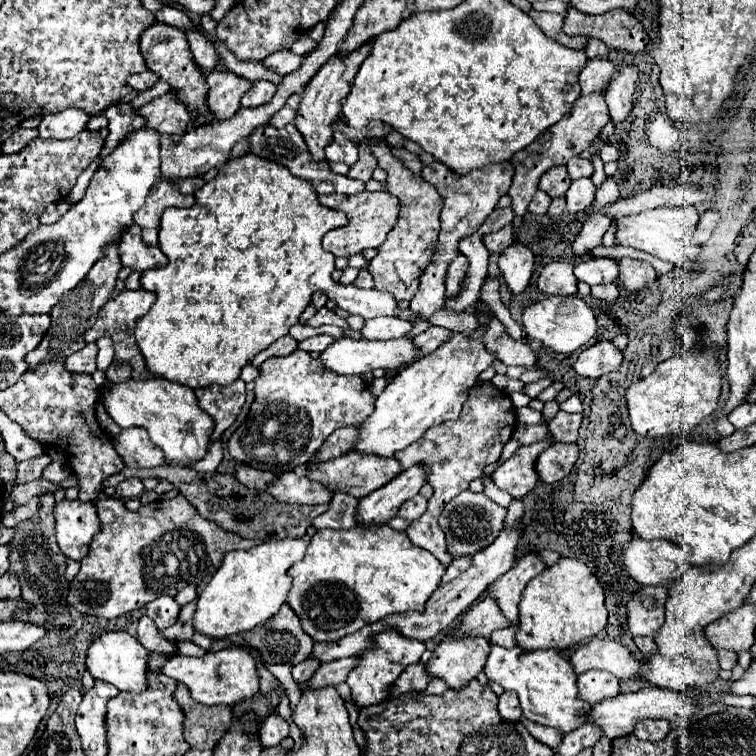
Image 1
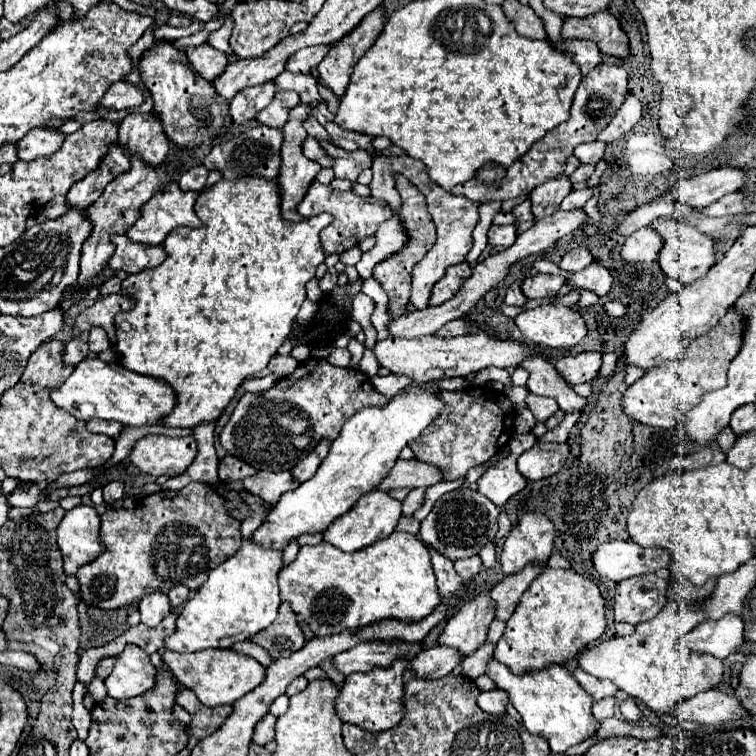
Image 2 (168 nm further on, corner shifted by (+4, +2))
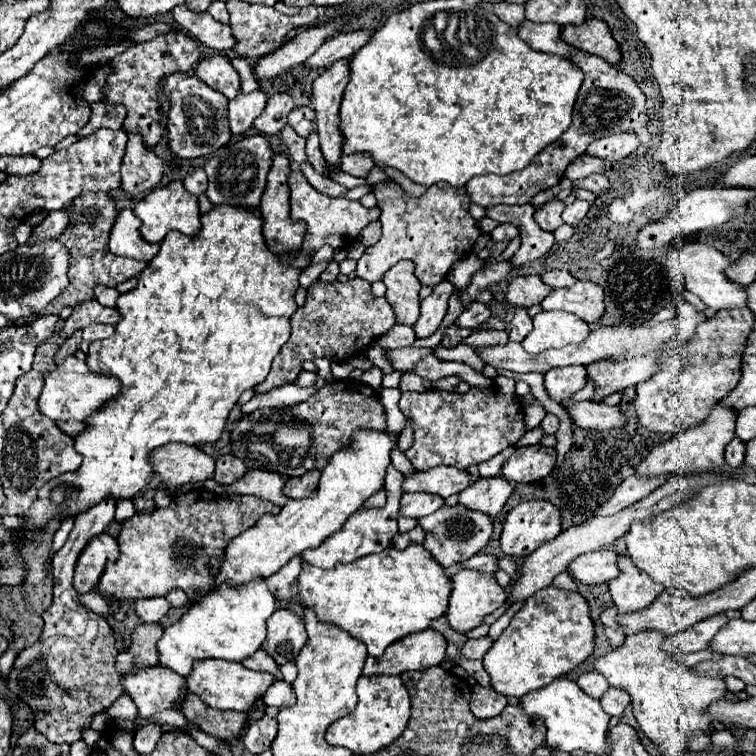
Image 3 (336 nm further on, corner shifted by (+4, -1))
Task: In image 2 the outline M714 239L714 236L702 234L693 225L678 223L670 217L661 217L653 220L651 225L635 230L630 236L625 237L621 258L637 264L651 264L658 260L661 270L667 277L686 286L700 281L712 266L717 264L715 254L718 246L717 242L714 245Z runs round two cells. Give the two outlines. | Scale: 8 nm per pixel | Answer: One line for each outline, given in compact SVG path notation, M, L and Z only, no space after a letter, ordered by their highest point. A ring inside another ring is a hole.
M670 217L657 218L657 220L652 221L651 225L656 227L657 233L664 240L658 261L660 262L661 270L667 274L667 277L677 280L680 284L686 286L700 281L701 278L706 276L712 266L717 264L715 254L718 246L717 242L714 245L714 236L710 237L702 234L693 225L678 223L671 220Z
M647 225L625 237L621 258L637 264L651 264L659 259L664 240L654 225Z

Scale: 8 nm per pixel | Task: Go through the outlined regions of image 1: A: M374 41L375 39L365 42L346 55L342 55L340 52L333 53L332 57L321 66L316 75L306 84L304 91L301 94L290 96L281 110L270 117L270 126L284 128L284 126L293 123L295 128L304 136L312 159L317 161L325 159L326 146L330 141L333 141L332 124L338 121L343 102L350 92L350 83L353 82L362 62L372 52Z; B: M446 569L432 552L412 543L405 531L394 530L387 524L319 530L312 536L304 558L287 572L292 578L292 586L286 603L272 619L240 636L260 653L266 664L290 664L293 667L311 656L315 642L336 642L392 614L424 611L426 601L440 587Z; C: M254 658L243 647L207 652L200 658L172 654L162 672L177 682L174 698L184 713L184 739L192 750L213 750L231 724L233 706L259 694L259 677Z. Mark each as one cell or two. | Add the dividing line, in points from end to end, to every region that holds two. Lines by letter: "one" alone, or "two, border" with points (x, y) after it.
A: two, border (301, 94), (297, 108), (293, 122)
B: two, border (287, 602), (287, 605), (297, 615), (303, 630), (314, 642)
C: two, border (177, 683), (182, 683), (190, 695), (200, 703), (208, 706), (213, 704), (232, 706)

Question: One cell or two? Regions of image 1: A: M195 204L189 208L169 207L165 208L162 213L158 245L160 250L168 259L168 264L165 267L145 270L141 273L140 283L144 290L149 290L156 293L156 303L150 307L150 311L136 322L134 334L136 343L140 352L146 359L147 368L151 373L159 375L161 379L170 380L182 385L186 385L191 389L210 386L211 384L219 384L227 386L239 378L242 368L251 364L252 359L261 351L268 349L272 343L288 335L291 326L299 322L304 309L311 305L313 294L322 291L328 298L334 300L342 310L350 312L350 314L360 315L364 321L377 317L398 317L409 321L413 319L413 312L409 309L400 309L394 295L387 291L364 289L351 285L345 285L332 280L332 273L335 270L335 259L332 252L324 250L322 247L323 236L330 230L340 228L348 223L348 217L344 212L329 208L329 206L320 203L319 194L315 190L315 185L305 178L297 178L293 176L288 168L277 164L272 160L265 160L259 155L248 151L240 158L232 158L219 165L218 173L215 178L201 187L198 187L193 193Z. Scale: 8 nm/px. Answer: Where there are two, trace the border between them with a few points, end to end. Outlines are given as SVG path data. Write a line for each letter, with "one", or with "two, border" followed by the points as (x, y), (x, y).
A: one

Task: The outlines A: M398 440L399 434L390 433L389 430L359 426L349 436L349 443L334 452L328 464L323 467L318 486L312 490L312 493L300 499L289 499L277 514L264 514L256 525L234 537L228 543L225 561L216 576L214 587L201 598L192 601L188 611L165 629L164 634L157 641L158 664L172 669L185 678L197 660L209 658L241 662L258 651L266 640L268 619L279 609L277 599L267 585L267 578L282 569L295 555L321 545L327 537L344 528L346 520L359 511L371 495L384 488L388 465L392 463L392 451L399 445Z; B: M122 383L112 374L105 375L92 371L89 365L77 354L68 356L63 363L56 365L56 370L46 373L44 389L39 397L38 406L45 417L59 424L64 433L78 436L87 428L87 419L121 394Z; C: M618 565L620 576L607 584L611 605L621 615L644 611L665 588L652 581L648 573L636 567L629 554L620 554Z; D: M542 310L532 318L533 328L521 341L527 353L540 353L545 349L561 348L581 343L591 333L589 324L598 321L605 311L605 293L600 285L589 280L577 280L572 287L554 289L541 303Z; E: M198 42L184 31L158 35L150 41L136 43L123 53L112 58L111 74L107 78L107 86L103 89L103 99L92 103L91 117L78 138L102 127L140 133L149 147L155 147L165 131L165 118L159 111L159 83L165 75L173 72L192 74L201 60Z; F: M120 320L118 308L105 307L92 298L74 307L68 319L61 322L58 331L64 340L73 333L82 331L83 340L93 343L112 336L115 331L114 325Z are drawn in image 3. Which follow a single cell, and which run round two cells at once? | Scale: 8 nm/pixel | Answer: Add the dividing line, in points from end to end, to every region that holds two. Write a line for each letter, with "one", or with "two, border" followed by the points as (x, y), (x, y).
A: two, border (266, 578), (255, 576), (249, 581), (241, 583), (231, 583), (225, 580), (214, 586)
B: two, border (57, 422), (59, 420), (71, 419), (86, 422)
C: one
D: two, border (543, 311), (561, 309), (572, 312), (589, 323)
E: two, border (102, 99), (113, 103), (121, 103), (125, 106), (126, 114), (122, 122), (123, 128)
F: two, border (113, 325), (101, 322), (90, 323), (82, 331)

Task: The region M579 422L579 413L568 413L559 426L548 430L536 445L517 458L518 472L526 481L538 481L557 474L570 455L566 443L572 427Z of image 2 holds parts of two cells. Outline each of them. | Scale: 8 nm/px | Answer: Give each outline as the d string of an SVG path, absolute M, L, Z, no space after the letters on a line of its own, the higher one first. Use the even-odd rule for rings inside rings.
M568 413L565 415L564 420L559 426L548 430L544 436L539 438L539 441L544 441L546 443L566 443L569 439L570 431L572 427L579 422L579 413Z
M536 441L536 445L522 452L517 458L518 472L526 481L538 481L557 474L569 458L567 443L546 443Z

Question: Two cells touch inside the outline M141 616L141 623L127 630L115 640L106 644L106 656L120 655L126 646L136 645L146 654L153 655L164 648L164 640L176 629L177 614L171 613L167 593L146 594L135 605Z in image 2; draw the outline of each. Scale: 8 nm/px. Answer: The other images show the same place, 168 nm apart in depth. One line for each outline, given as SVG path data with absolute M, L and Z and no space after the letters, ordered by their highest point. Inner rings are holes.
M158 591L146 594L135 608L140 613L141 623L150 627L158 626L164 617L171 613L167 593Z
M169 613L158 626L145 626L143 623L127 630L115 640L106 644L106 656L120 655L126 646L136 645L146 654L153 655L164 648L164 640L176 629L177 614Z

